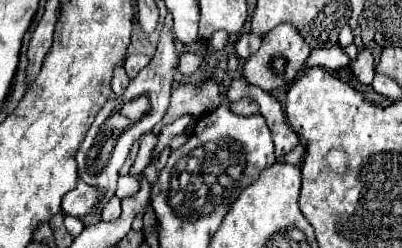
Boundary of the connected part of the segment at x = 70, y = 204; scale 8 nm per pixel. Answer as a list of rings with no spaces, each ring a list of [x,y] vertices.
[[[78,180],[78,186],[62,198],[62,212],[84,218],[86,214],[94,212],[98,198],[100,196],[98,196],[96,188],[90,188],[88,184],[82,184],[82,180]]]

